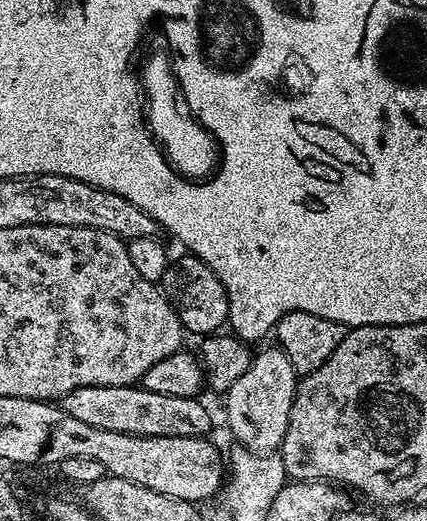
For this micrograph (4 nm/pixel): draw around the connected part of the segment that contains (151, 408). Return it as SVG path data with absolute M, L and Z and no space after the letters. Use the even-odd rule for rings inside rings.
M82 386L78 390L70 390L59 401L60 408L66 414L79 418L89 426L98 426L100 430L118 430L118 434L134 434L135 436L208 436L212 428L212 416L200 405L196 398L174 398L174 394L154 394L154 390L146 390L143 386Z

